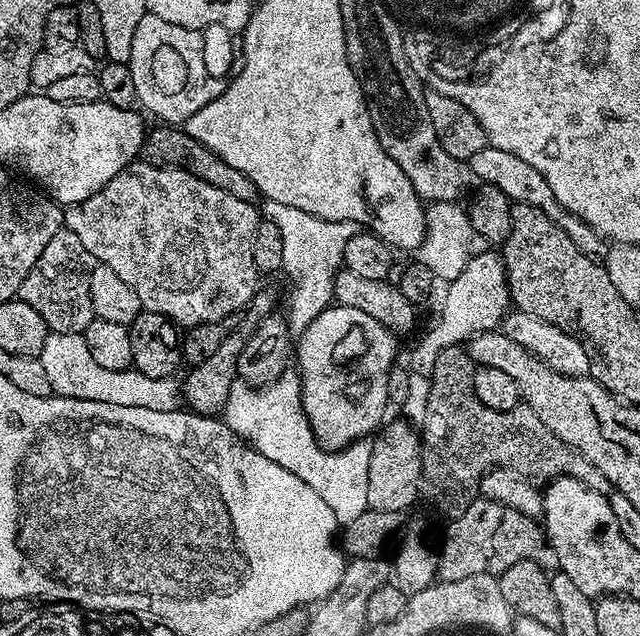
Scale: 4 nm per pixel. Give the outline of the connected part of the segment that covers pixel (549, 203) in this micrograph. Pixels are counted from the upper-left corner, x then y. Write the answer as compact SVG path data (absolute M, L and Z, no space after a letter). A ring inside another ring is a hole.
M486 145L482 148L482 152L474 152L474 156L467 159L467 163L473 175L481 183L494 185L501 189L511 203L530 204L534 208L546 212L546 216L550 216L550 220L557 222L562 228L562 232L566 232L566 236L570 236L570 240L574 240L574 245L582 252L586 252L586 256L603 260L608 255L609 243L593 232L590 224L586 224L586 220L574 216L574 212L564 210L562 204L558 204L558 196L554 196L550 184L546 184L546 176L542 176L542 172L538 172L530 164L526 164L526 160L514 156L514 152L502 152L502 148Z

